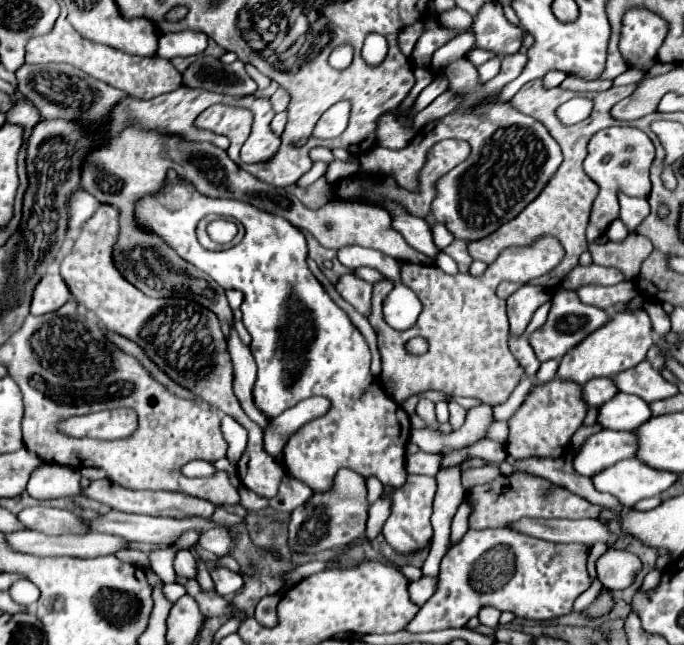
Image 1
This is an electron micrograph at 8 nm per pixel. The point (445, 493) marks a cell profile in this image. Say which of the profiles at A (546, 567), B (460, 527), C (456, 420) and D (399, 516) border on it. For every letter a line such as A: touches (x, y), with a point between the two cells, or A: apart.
A: touches (440, 562)
B: touches (452, 519)
C: apart
D: touches (431, 511)

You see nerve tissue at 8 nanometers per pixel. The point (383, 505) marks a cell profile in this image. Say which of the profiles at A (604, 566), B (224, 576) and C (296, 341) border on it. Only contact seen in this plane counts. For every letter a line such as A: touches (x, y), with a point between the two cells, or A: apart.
A: apart
B: apart
C: touches (391, 485)

